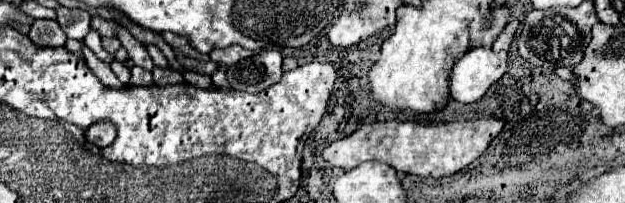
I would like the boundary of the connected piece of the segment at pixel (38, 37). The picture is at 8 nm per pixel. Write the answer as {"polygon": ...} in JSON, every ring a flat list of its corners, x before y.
{"polygon":[[37,20,29,32,29,38,39,48,61,48,65,46,67,40,67,36,63,34,55,20]]}

